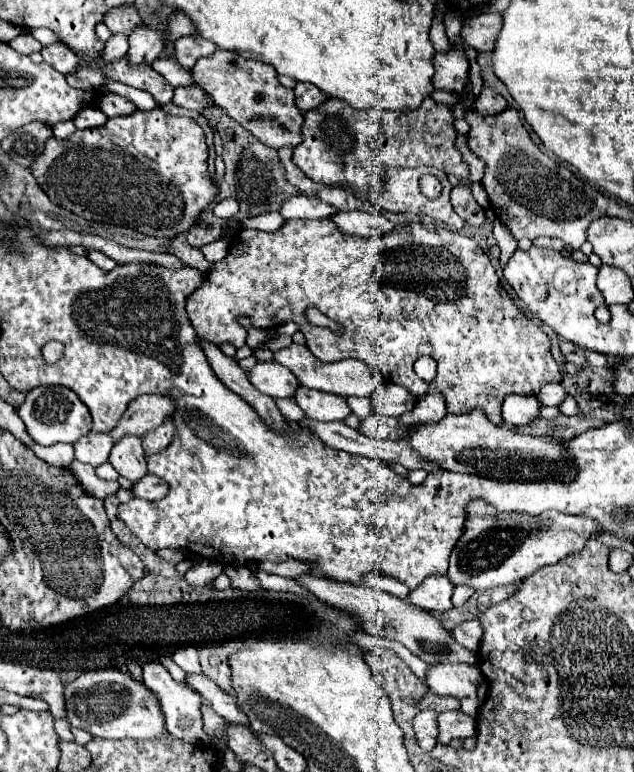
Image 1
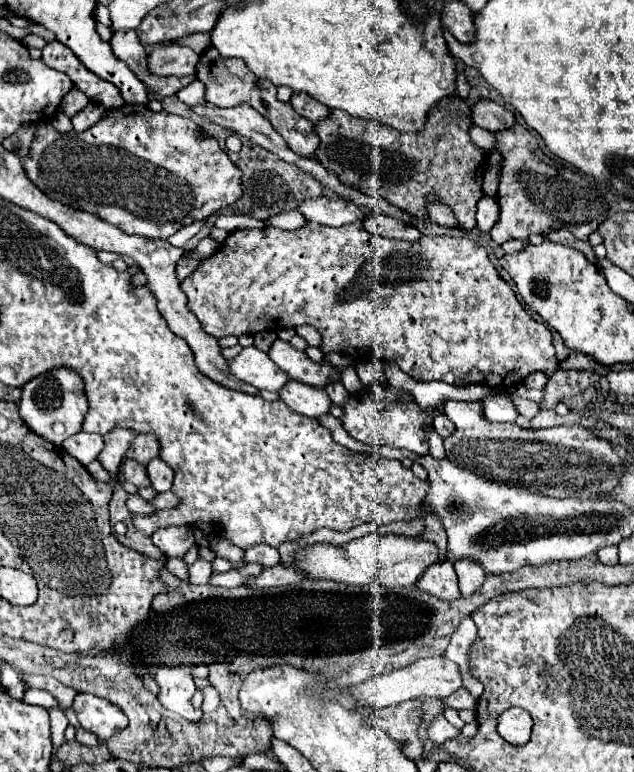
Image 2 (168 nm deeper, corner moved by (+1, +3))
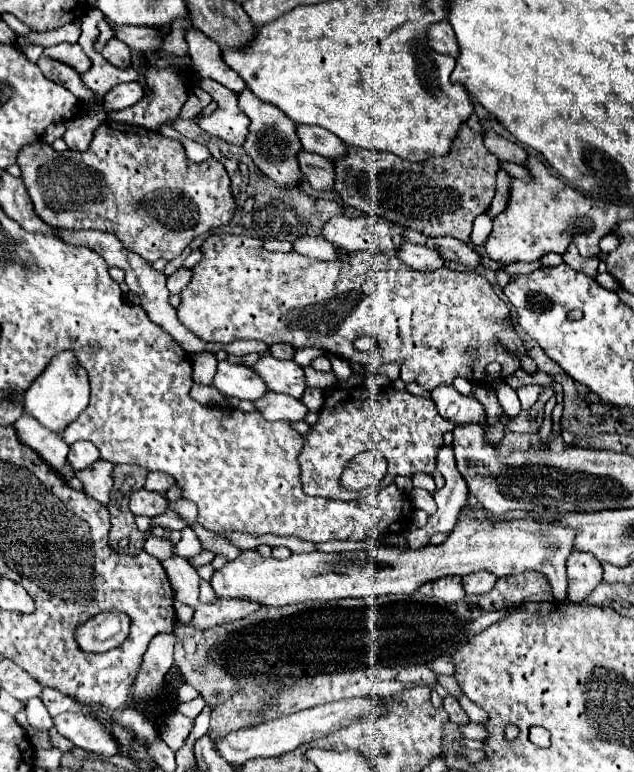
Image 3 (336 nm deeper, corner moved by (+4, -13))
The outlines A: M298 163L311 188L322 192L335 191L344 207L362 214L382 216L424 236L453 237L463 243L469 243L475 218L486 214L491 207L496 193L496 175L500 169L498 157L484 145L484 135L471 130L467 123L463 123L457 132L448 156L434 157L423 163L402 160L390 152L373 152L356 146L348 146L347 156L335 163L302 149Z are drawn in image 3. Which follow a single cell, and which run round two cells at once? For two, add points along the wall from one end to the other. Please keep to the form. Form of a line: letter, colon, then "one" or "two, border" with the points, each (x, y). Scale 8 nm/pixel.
A: two, border (334, 163), (335, 177), (334, 190)

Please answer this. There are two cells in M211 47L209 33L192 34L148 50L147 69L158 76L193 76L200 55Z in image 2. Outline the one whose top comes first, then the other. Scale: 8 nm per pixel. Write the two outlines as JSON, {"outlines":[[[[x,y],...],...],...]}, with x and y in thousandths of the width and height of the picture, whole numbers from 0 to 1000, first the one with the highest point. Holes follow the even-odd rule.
{"outlines":[[[[330,43],[303,44],[303,47],[282,49],[281,52],[276,52],[276,54],[298,60],[303,65],[308,65],[312,71],[319,71],[325,63],[333,61],[333,49]]],[[[276,53],[233,65],[232,89],[249,98],[304,98],[315,71],[298,60]]]]}

